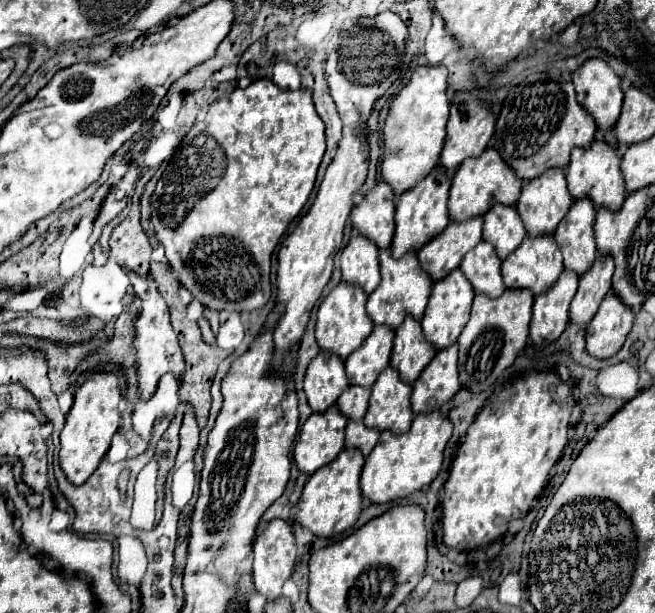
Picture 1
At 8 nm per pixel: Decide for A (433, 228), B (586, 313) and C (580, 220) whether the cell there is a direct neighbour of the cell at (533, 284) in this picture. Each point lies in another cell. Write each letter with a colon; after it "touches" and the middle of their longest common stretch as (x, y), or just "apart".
A: apart
B: apart
C: touches (560, 251)

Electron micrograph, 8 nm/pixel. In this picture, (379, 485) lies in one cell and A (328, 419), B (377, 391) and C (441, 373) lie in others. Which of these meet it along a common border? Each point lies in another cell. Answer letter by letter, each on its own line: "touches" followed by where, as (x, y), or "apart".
A: apart
B: touches (399, 433)
C: touches (427, 413)

